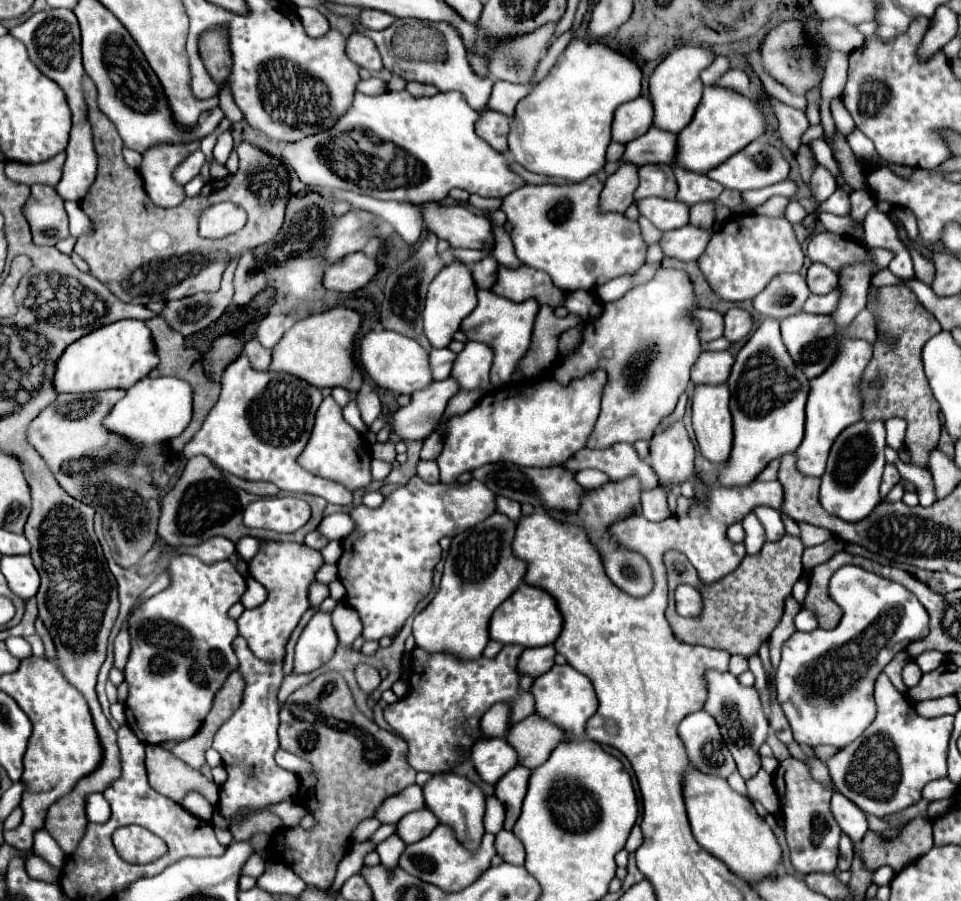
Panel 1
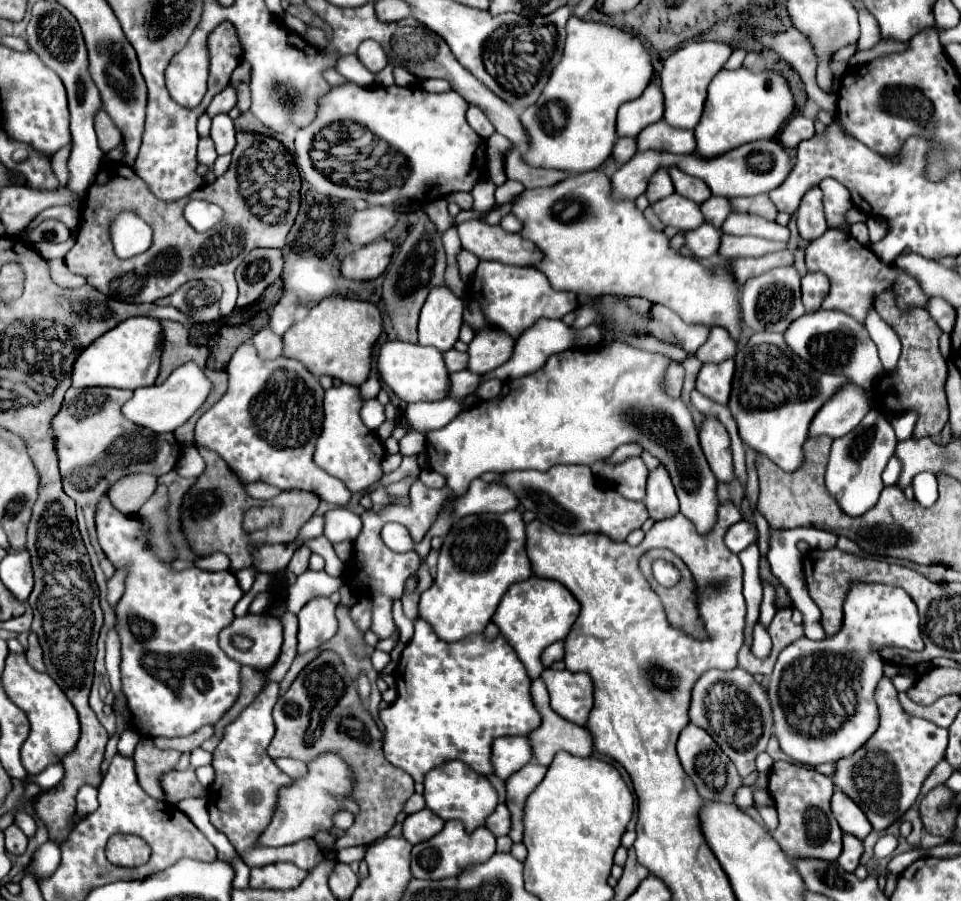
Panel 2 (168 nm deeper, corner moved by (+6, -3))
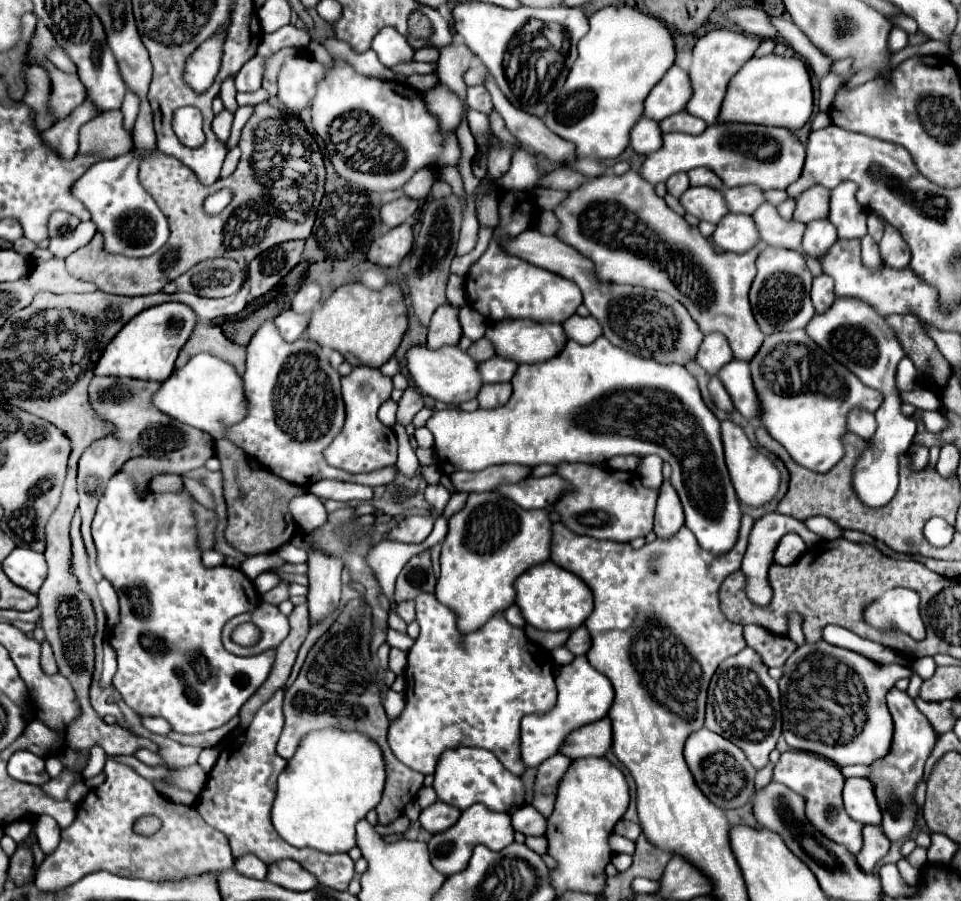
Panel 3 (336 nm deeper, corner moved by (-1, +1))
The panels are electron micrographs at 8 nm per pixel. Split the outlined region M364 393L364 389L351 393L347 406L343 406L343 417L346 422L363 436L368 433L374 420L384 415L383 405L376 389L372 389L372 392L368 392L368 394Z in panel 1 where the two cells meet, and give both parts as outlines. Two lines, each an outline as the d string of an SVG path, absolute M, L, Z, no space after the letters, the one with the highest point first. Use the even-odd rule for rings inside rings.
M372 389L372 392L368 392L368 394L364 394L365 390L357 392L357 406L360 409L361 418L367 428L372 426L374 420L378 419L378 417L384 415L382 410L382 403L380 398L378 398L378 393L376 389Z
M351 393L351 398L347 406L343 406L343 417L352 428L355 428L356 431L363 434L363 436L368 433L369 428L364 424L361 418L360 409L358 409L357 406L357 393Z

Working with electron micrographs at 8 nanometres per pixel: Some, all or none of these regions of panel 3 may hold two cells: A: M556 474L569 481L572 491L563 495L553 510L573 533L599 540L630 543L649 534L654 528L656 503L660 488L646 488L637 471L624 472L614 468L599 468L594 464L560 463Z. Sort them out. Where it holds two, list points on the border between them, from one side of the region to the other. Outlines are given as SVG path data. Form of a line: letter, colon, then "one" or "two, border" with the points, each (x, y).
A: one

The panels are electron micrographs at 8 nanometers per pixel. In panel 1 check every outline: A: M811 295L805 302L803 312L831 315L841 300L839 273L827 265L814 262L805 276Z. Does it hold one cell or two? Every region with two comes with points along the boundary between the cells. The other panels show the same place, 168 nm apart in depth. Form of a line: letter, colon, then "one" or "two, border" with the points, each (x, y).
A: two, border (838, 287), (834, 287), (823, 295), (811, 294)

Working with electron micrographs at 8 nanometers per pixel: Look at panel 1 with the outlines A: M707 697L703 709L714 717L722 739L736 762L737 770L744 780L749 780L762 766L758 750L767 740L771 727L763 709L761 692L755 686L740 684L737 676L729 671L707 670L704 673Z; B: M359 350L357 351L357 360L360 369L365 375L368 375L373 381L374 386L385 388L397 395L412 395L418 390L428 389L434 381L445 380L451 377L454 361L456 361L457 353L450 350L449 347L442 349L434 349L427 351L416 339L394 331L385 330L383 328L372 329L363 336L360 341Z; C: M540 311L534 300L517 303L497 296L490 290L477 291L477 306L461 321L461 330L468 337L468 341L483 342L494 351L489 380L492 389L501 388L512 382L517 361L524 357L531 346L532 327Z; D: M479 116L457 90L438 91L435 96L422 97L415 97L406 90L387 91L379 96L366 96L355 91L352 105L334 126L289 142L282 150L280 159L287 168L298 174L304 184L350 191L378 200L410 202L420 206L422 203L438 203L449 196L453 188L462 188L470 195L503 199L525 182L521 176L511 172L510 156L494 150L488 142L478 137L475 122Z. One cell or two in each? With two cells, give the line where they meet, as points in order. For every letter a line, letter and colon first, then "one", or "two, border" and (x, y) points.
A: one
B: two, border (429, 351), (428, 365), (435, 380)
C: one
D: one

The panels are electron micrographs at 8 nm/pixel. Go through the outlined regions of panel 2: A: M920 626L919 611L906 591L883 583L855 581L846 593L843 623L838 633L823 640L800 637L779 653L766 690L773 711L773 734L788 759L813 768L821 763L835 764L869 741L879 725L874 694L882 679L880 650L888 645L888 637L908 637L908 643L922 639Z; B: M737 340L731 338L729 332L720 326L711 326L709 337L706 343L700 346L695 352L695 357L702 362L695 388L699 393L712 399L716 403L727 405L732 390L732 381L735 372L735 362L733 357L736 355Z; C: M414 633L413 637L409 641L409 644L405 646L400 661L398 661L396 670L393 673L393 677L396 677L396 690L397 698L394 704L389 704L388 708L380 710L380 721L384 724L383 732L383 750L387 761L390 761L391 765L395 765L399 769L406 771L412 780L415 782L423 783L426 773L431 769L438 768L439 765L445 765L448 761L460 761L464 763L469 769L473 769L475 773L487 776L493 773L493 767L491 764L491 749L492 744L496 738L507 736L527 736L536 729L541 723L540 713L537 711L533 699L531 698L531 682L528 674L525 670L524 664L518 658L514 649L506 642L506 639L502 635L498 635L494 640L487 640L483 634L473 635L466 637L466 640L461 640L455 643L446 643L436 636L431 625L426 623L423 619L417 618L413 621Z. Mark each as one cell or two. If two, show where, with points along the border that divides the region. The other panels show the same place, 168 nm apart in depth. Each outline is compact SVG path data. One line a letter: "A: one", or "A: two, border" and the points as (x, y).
A: one
B: two, border (732, 358), (726, 358), (720, 362), (704, 362), (702, 364)
C: one

